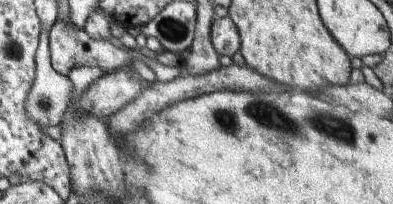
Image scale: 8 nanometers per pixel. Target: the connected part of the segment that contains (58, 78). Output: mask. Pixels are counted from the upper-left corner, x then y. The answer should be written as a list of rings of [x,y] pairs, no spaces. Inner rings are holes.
[[[43,29],[41,34],[41,43],[39,43],[39,51],[36,53],[36,73],[31,91],[25,99],[25,111],[27,115],[37,123],[37,125],[47,127],[59,125],[64,119],[67,105],[71,101],[71,93],[73,93],[73,83],[67,75],[57,73],[51,65],[50,45],[47,45],[47,37],[49,37],[49,30]]]

